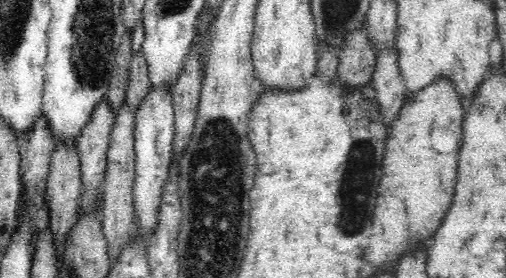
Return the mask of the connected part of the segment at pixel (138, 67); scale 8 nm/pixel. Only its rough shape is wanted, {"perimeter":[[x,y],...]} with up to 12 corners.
{"perimeter":[[132,55],[126,104],[138,111],[150,91],[144,56]]}

